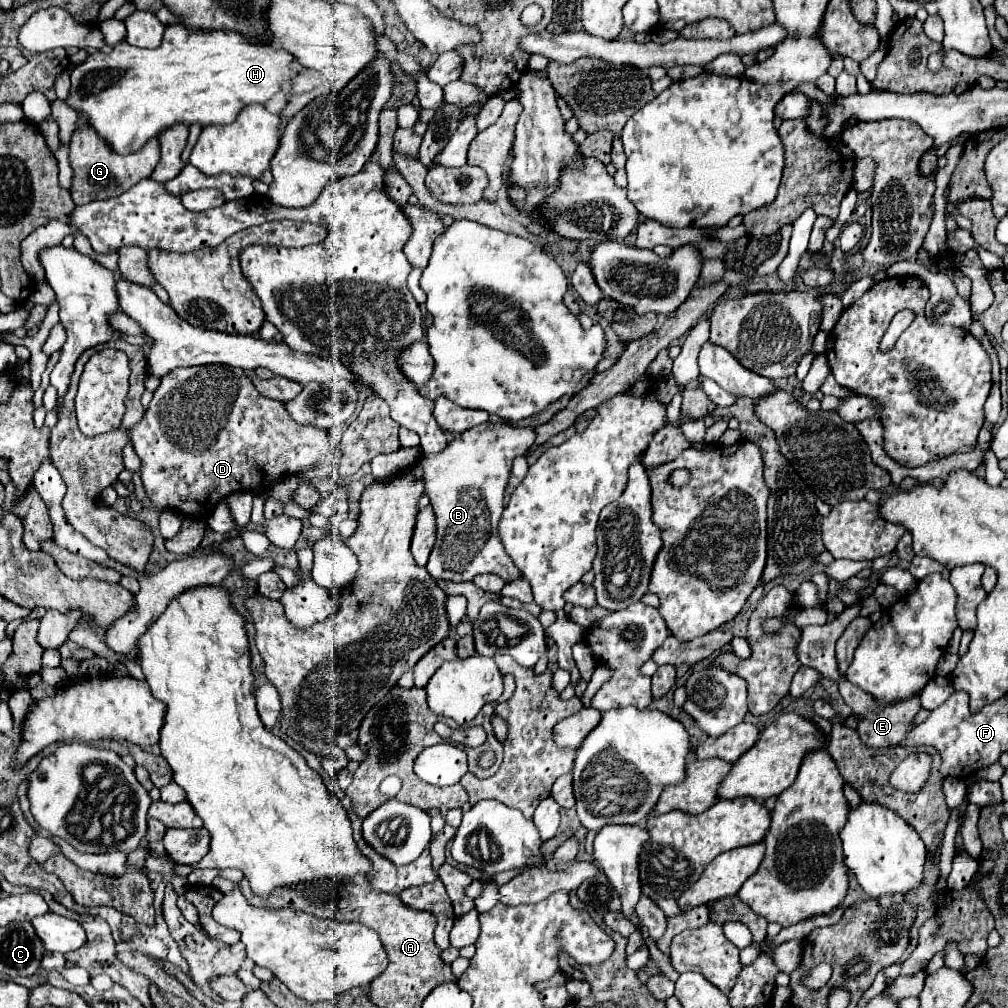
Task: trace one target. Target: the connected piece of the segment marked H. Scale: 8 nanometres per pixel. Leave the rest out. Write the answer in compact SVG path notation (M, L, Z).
M167 25L165 27L165 37L161 41L159 47L155 49L141 49L141 47L131 47L129 43L121 41L119 45L113 47L111 53L91 53L83 65L75 67L71 73L71 95L67 99L67 103L75 109L81 111L89 117L89 123L95 127L95 131L113 147L115 153L127 155L127 153L135 153L139 151L147 139L159 135L163 129L175 125L175 123L185 123L185 125L227 125L233 123L239 115L239 111L243 111L243 107L251 105L251 103L267 103L275 93L281 91L283 83L293 81L295 75L299 75L299 71L295 71L291 65L295 63L295 57L283 49L283 47L275 47L273 43L251 43L251 39L243 39L243 35L239 35L239 31L199 31L199 29L191 29L191 27L183 27L183 25Z

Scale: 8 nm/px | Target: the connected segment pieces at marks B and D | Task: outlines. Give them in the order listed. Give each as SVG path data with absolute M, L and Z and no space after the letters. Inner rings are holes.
M509 421L481 423L449 441L443 451L423 455L425 493L431 497L431 505L437 515L437 543L427 563L427 571L433 579L473 581L473 577L479 573L495 573L505 583L509 583L521 577L519 569L513 565L511 557L505 553L503 543L497 537L497 523L503 513L503 493L511 473L511 463L515 457L527 453L535 437L537 433L533 427L513 427Z
M207 365L207 367L183 367L183 369L175 369L169 375L165 375L161 379L161 387L153 393L153 399L149 403L149 409L145 411L145 417L139 425L131 427L131 443L135 447L135 453L141 459L141 479L145 485L145 491L149 495L149 499L157 505L163 507L163 511L167 509L177 509L183 515L191 515L191 517L205 517L211 513L211 509L225 499L227 495L235 493L235 491L249 491L249 493L263 493L267 491L267 485L271 485L277 479L283 479L285 475L291 473L299 473L299 471L307 471L311 469L317 461L321 461L327 453L329 453L329 441L325 435L325 429L317 429L311 425L299 425L291 419L291 415L287 415L285 403L267 399L263 395L259 395L259 391L255 391L255 385L251 383L251 379L245 375L243 369L239 367L219 367L215 365Z

